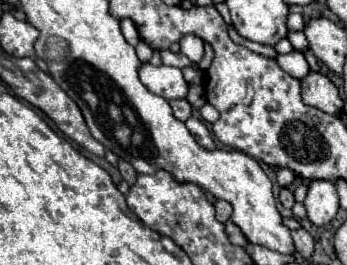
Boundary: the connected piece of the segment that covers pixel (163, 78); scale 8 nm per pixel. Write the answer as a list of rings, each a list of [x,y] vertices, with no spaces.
[[[144,63],[140,79],[152,93],[162,95],[164,99],[184,99],[188,95],[188,81],[178,67],[154,67],[150,63]]]

